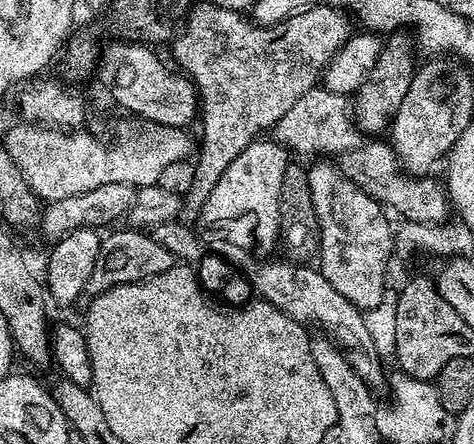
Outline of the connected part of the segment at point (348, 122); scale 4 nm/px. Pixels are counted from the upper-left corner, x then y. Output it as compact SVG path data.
M314 88L299 96L299 100L295 100L287 114L277 122L275 133L276 141L293 154L340 156L363 142L363 135L353 121L350 99L324 88Z

